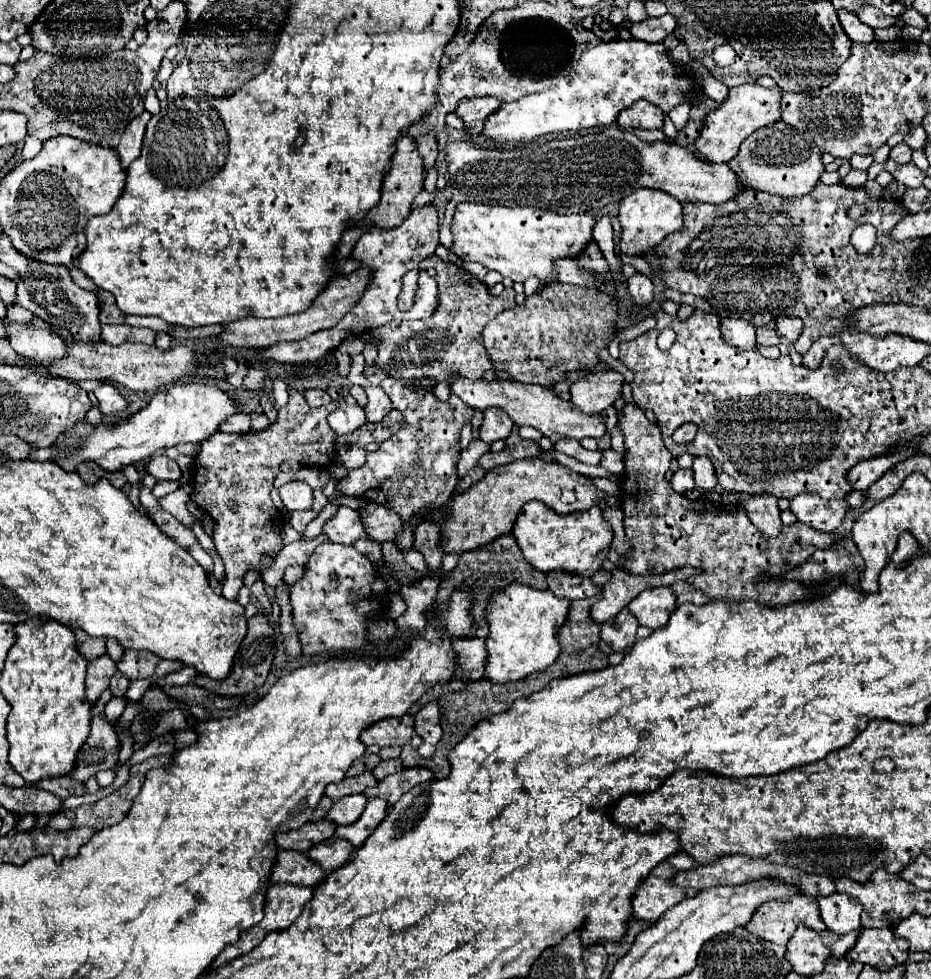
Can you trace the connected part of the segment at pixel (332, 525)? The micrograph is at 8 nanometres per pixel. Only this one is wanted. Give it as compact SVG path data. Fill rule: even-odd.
M339 507L337 513L323 525L323 531L333 543L341 545L351 545L357 539L367 539L365 523L359 511L351 507Z

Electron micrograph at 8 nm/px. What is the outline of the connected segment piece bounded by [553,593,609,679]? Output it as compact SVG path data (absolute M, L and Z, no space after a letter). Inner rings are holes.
M597 593L597 595L593 595L593 597L585 599L585 601L571 601L567 619L565 619L565 623L561 625L561 629L557 633L557 639L559 639L559 645L561 645L561 653L559 653L557 661L553 663L553 679L567 677L567 675L577 675L577 673L585 673L585 671L597 671L597 669L603 669L603 667L609 665L607 663L607 655L597 649L601 625L597 625L597 623L593 623L589 619L589 609L599 597L601 595Z

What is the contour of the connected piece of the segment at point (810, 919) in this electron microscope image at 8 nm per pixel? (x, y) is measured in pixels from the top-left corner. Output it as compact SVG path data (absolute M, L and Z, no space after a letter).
M797 895L787 903L781 903L781 901L763 903L753 913L753 919L745 927L747 931L751 931L753 935L765 941L785 945L799 923L815 931L825 929L825 923L817 911L817 899Z

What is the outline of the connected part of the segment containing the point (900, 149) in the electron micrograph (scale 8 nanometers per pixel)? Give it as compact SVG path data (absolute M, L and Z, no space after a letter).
M899 143L899 145L895 145L895 147L891 149L889 157L891 157L893 161L897 161L897 163L909 163L909 161L911 161L911 153L913 153L911 147L905 147L905 143Z

